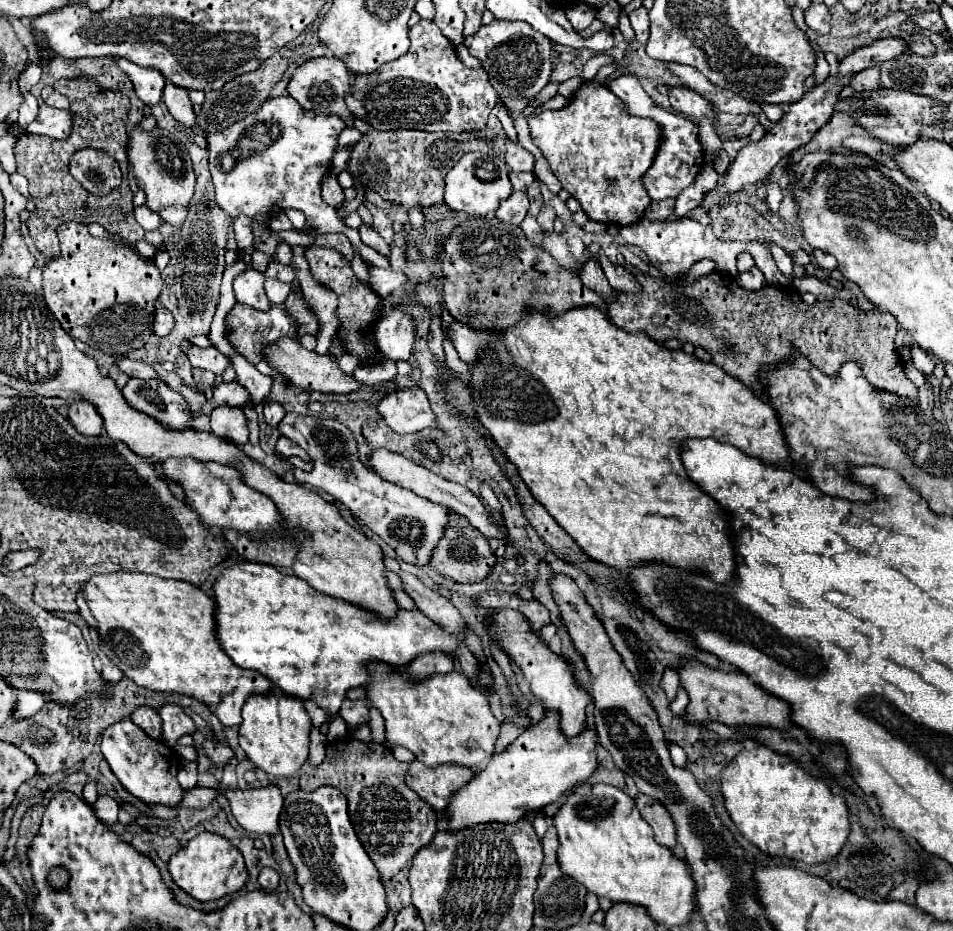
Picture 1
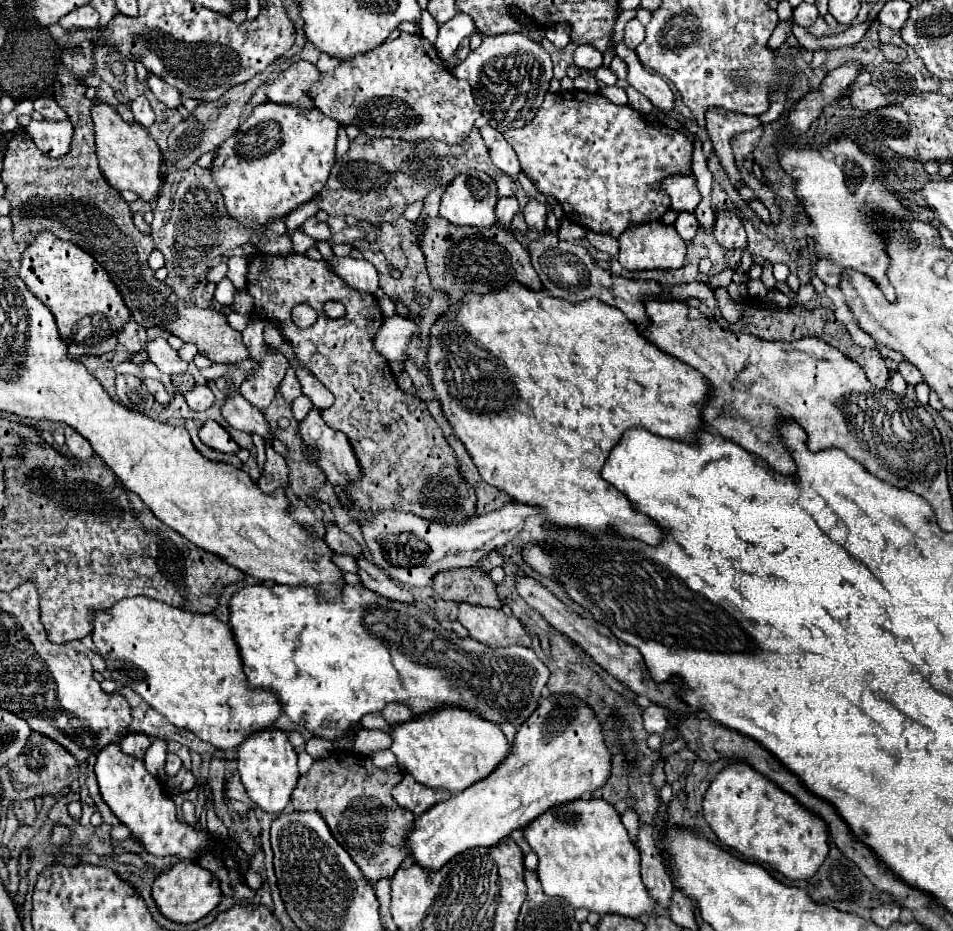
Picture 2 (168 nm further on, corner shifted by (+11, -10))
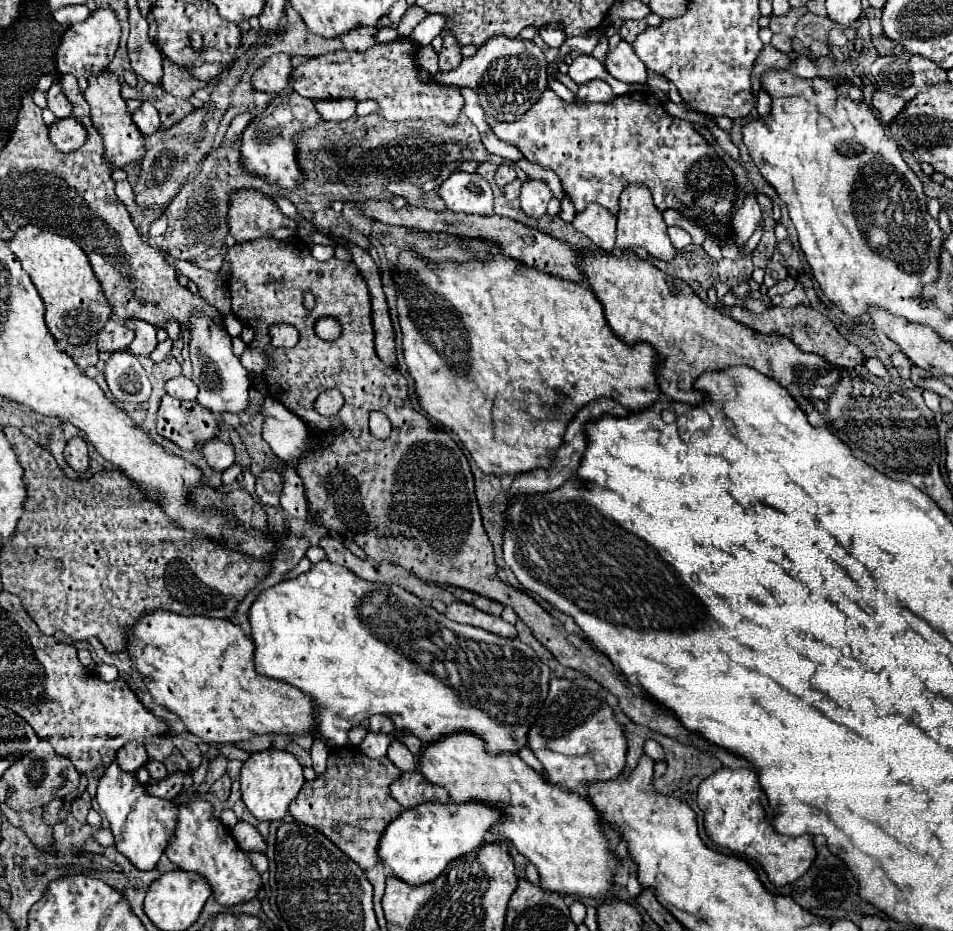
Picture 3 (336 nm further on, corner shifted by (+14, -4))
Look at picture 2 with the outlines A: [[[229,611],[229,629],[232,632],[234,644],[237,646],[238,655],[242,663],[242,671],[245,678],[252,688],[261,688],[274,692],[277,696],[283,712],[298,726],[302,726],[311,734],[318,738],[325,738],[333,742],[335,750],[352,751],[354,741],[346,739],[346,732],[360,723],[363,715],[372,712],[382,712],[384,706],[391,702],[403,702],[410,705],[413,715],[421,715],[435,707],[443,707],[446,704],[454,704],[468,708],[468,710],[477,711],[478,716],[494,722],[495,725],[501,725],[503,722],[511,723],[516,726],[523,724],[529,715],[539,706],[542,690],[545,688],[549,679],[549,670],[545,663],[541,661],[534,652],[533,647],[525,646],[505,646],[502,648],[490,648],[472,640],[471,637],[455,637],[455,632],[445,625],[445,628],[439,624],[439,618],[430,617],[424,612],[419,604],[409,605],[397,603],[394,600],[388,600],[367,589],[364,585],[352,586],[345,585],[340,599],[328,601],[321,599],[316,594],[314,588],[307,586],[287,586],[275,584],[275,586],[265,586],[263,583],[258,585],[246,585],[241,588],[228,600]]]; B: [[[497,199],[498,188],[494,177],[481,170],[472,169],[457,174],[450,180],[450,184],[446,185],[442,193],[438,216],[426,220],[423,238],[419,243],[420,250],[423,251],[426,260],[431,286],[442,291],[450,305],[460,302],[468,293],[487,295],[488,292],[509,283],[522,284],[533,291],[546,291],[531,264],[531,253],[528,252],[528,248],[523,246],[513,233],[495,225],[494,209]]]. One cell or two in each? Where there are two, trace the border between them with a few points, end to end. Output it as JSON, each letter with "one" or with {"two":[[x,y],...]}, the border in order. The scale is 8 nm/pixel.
{"A":"one","B":{"two":[[438,216],[444,217],[457,225],[487,226],[494,224]]}}

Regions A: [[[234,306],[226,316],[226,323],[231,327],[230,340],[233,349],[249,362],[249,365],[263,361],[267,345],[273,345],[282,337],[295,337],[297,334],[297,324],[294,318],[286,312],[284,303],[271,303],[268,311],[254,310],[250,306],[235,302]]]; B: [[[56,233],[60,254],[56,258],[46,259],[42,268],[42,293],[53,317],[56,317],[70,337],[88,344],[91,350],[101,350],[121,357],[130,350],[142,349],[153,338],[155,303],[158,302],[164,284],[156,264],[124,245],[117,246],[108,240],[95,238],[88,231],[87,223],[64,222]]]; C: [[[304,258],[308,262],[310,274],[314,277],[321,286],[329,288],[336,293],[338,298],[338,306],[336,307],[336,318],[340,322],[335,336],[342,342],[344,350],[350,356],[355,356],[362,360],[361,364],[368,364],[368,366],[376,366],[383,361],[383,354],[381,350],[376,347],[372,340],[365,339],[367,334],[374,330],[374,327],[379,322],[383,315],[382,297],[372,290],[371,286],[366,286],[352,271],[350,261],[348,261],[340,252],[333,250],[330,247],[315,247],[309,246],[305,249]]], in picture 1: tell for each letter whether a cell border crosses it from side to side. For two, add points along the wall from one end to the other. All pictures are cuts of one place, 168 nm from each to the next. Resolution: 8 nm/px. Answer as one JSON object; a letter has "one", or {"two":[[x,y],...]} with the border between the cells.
{"A":"one","B":"one","C":"one"}

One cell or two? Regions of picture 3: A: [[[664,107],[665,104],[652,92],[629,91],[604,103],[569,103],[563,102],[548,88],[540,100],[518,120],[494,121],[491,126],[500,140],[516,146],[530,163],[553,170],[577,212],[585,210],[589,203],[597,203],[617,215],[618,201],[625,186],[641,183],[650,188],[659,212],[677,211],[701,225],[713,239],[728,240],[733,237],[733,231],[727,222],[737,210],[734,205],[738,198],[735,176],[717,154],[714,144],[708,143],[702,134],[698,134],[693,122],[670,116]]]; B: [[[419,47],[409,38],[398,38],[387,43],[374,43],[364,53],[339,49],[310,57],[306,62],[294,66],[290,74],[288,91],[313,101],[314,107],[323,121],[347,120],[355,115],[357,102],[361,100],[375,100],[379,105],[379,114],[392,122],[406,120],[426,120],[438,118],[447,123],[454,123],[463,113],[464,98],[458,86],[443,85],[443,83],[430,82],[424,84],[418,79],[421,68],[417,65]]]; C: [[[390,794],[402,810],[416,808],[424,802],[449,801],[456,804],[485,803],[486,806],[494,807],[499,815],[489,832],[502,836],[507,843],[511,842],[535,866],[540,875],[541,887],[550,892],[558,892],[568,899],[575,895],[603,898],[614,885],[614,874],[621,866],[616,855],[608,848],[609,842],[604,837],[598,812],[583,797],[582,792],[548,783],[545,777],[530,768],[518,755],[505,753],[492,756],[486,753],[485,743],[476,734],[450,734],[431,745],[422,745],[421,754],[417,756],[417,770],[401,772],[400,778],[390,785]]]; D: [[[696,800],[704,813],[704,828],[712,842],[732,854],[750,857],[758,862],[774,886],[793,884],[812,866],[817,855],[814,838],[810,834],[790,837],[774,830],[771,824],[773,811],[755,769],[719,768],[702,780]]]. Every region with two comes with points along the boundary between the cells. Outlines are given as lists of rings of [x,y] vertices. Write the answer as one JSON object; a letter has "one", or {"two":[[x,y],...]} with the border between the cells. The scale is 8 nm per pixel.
{"A":"one","B":{"two":[[313,101],[315,99],[340,99],[344,97],[350,97],[357,101]]},"C":{"two":[[418,768],[432,783],[443,787],[451,800]]},"D":"one"}

